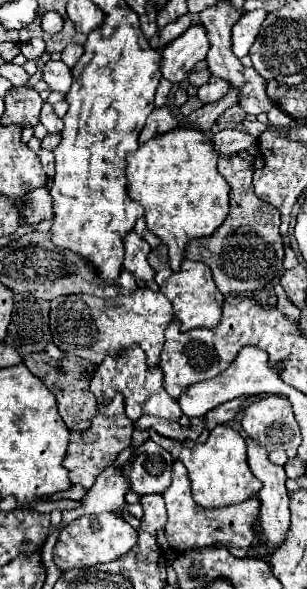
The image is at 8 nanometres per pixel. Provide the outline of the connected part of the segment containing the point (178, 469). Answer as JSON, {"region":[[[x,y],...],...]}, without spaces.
{"region":[[[175,460],[173,464],[173,484],[163,492],[165,506],[167,506],[167,524],[165,524],[165,536],[167,542],[173,550],[185,552],[193,548],[207,548],[207,546],[217,546],[223,544],[235,558],[245,558],[253,538],[255,538],[255,520],[259,514],[259,500],[249,498],[245,502],[233,504],[233,506],[223,506],[223,508],[201,508],[193,502],[191,498],[191,486],[187,478],[187,470],[181,462]]]}

